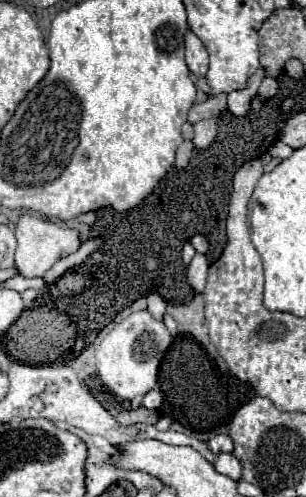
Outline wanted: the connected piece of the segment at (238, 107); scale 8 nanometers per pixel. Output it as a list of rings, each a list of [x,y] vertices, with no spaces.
[[[257,69],[257,73],[253,73],[253,77],[249,79],[249,85],[241,91],[233,91],[227,95],[227,109],[235,115],[235,117],[243,117],[249,113],[249,101],[251,97],[257,93],[263,77],[265,77],[265,69]]]

